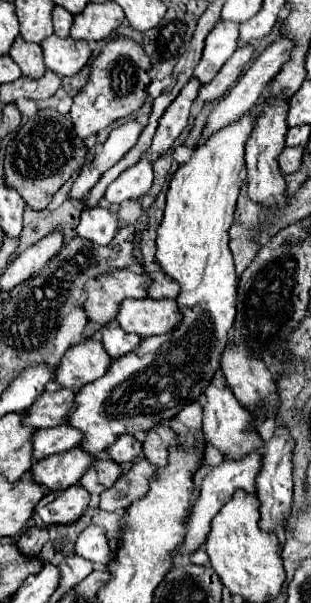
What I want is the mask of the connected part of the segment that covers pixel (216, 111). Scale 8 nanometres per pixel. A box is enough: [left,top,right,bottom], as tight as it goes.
[67,38,291,456]

